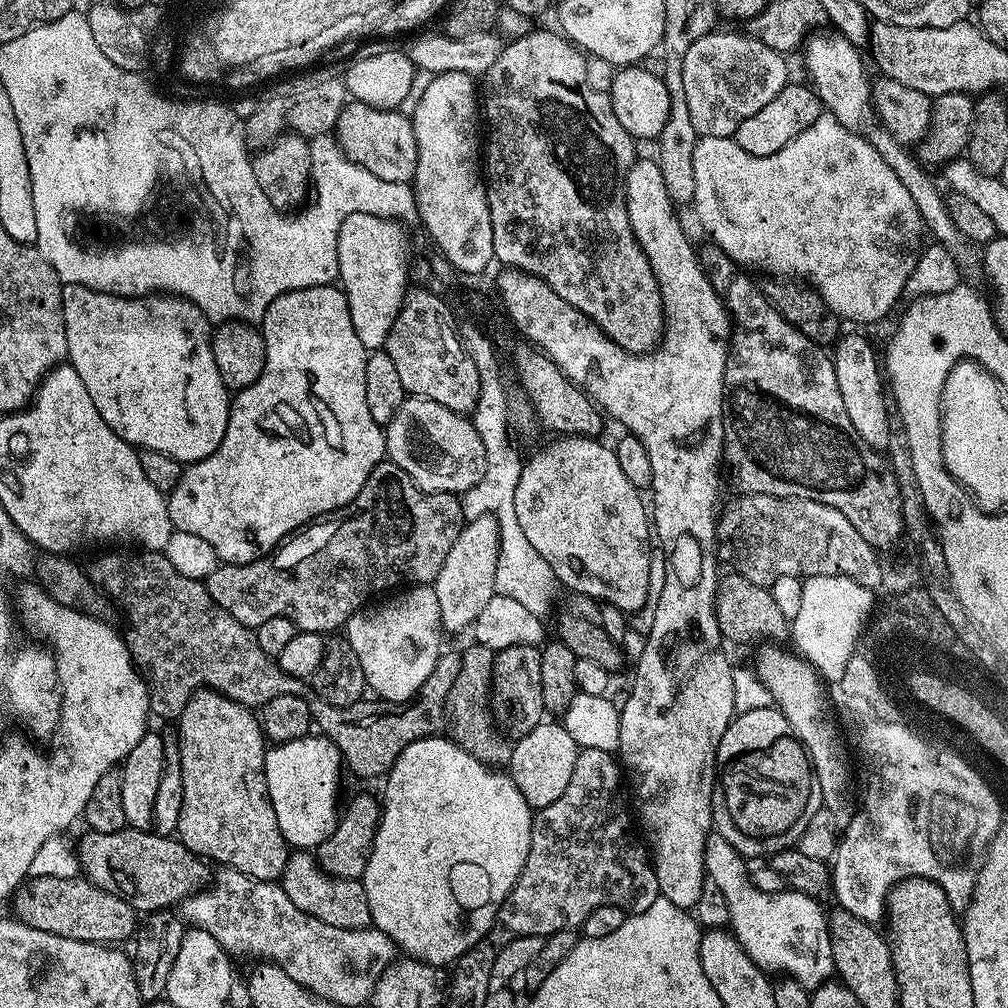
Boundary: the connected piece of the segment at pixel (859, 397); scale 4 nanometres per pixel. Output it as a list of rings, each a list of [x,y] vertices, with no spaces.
[[[841,335],[834,345],[834,359],[838,374],[838,390],[842,390],[842,402],[846,402],[846,414],[850,414],[854,430],[858,430],[868,447],[884,450],[892,440],[892,424],[888,421],[890,404],[889,401],[888,404],[884,401],[886,384],[882,379],[882,364],[881,361],[880,364],[876,361],[876,352],[872,349],[871,342],[864,336]]]

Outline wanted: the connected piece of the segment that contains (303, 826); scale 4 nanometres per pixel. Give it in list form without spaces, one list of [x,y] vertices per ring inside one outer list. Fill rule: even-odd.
[[[309,734],[300,740],[291,740],[285,744],[272,744],[264,753],[264,773],[266,774],[266,786],[270,794],[270,802],[274,806],[274,814],[278,818],[278,826],[282,830],[284,840],[296,850],[314,850],[336,828],[338,819],[338,806],[336,808],[336,791],[340,788],[340,768],[342,772],[342,757],[339,750],[331,744],[323,734]]]

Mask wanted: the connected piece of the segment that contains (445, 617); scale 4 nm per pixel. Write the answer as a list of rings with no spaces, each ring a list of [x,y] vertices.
[[[493,515],[474,518],[465,523],[454,546],[450,546],[450,554],[446,554],[446,562],[442,562],[442,570],[438,570],[434,581],[441,626],[445,633],[464,632],[467,628],[469,631],[475,625],[478,614],[482,614],[486,602],[490,602],[490,598],[497,595],[496,571],[499,553],[499,524]]]

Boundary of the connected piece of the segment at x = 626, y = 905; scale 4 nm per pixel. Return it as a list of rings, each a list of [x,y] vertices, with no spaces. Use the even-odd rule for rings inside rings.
[[[593,748],[579,749],[574,762],[574,774],[570,774],[566,790],[562,790],[561,796],[555,802],[550,802],[550,806],[539,809],[533,815],[528,857],[511,894],[504,899],[498,917],[499,923],[504,923],[509,937],[547,938],[558,930],[579,929],[600,906],[616,906],[627,914],[635,914],[650,910],[650,906],[661,899],[649,849],[637,833],[637,837],[632,833],[633,817],[632,820],[628,817],[620,801],[620,772],[621,765],[613,753]]]

